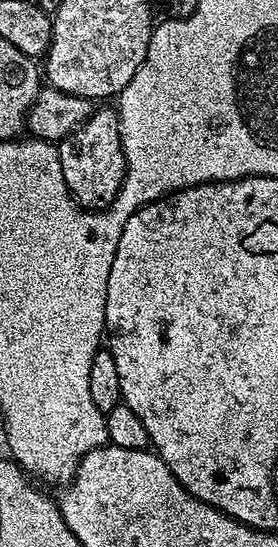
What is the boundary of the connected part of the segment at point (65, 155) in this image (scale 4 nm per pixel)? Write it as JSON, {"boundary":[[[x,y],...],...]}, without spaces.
{"boundary":[[[98,107],[77,131],[60,141],[61,169],[69,193],[82,208],[108,209],[125,181],[125,150],[121,147],[123,133],[116,111]]]}

